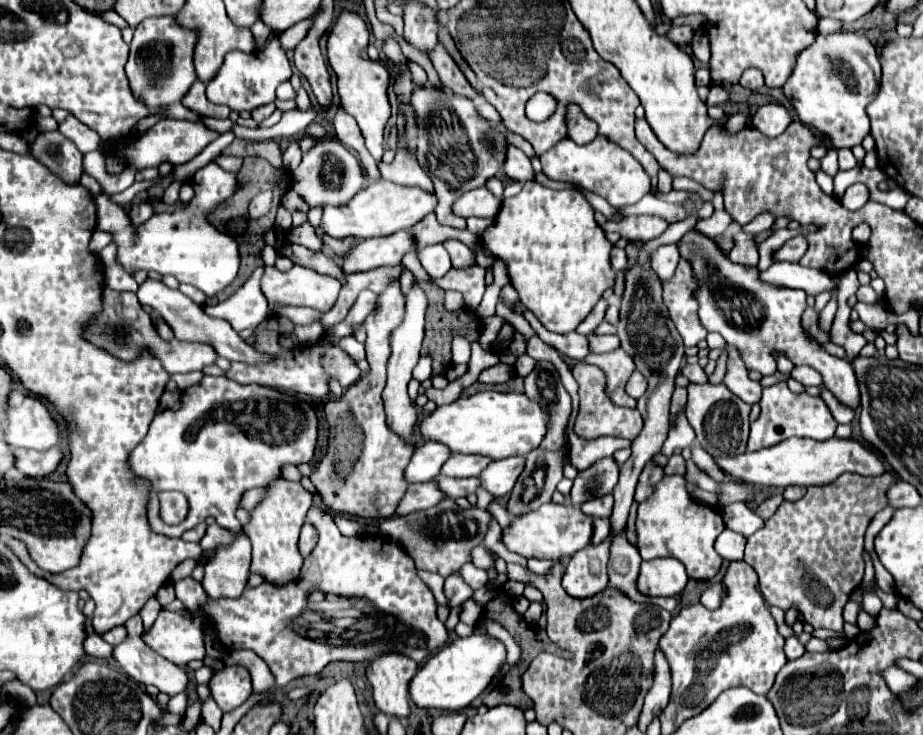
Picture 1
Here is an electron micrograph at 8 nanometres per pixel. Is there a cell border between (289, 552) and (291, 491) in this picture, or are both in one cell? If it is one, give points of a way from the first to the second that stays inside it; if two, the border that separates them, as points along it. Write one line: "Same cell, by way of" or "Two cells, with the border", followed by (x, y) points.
Same cell, by way of (281, 522)

